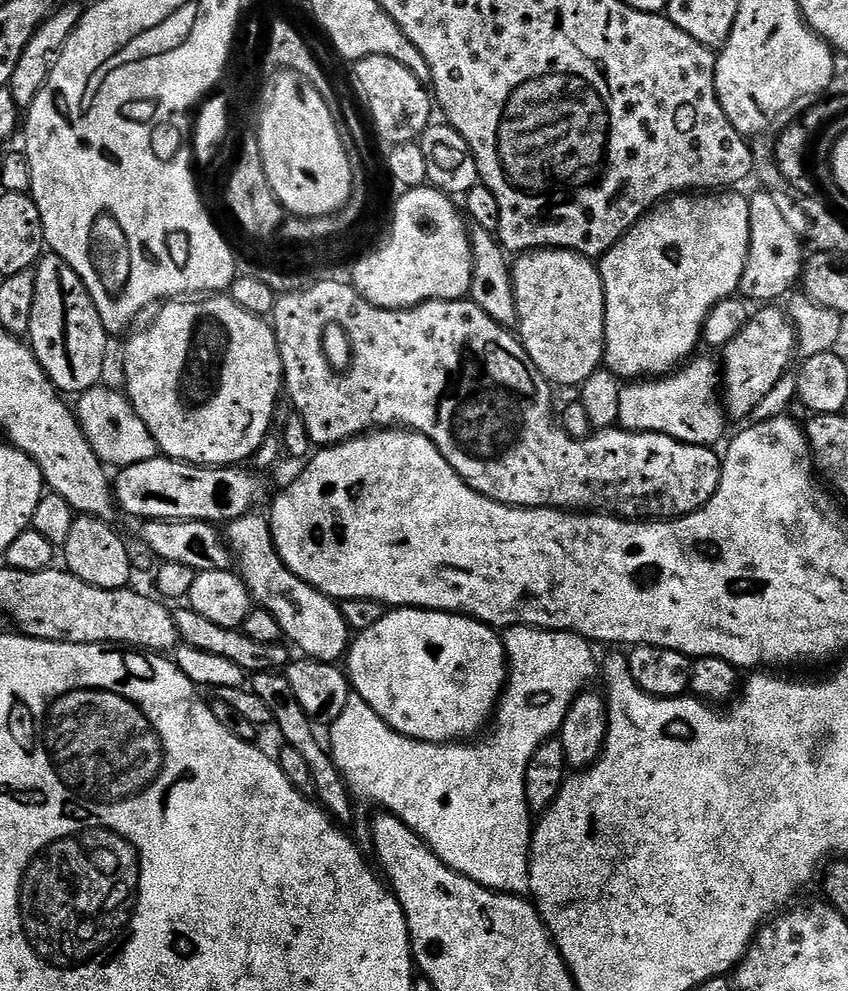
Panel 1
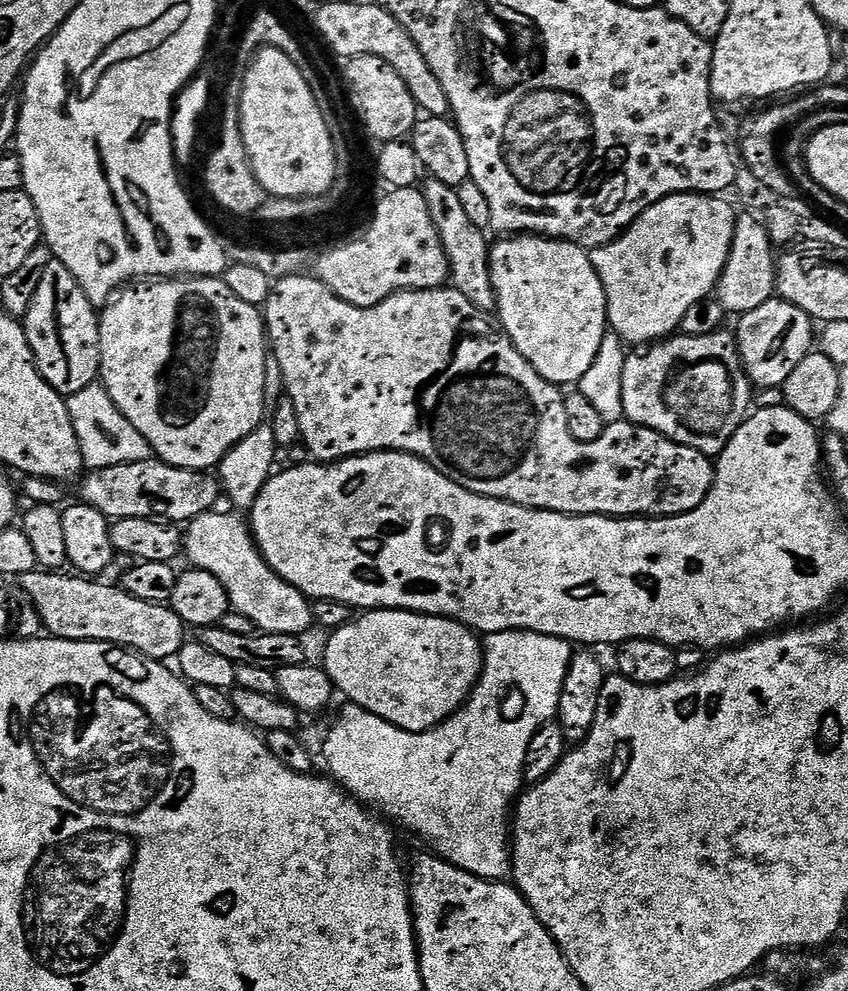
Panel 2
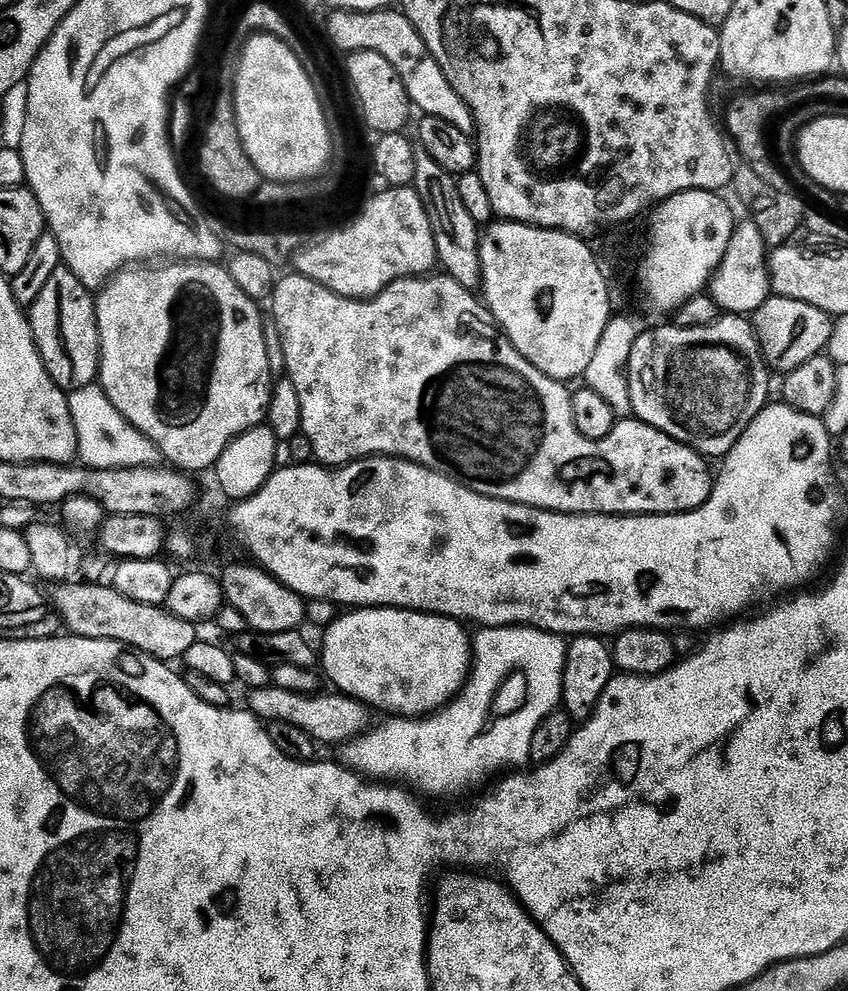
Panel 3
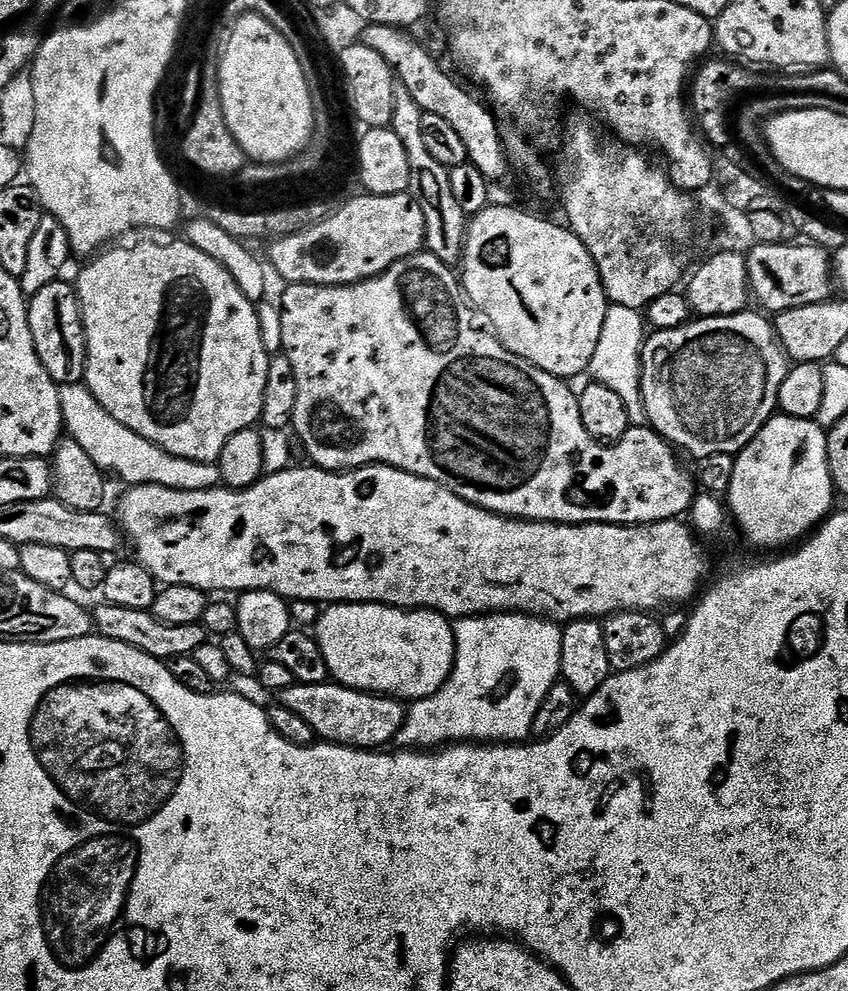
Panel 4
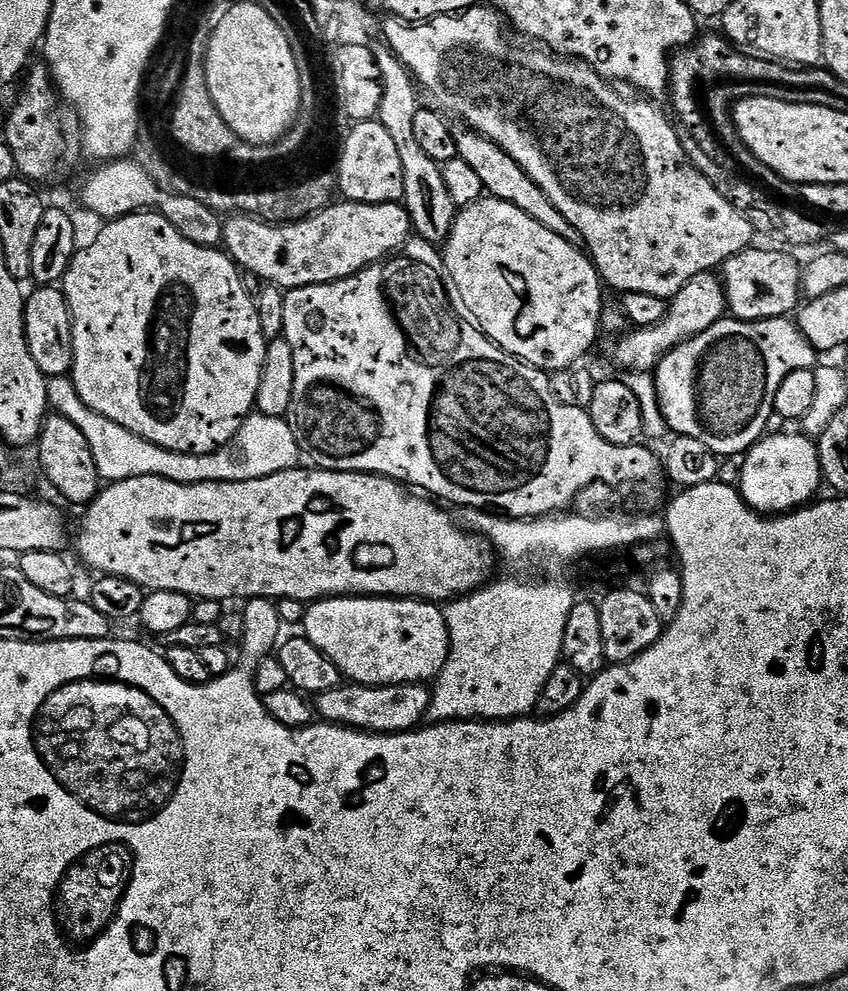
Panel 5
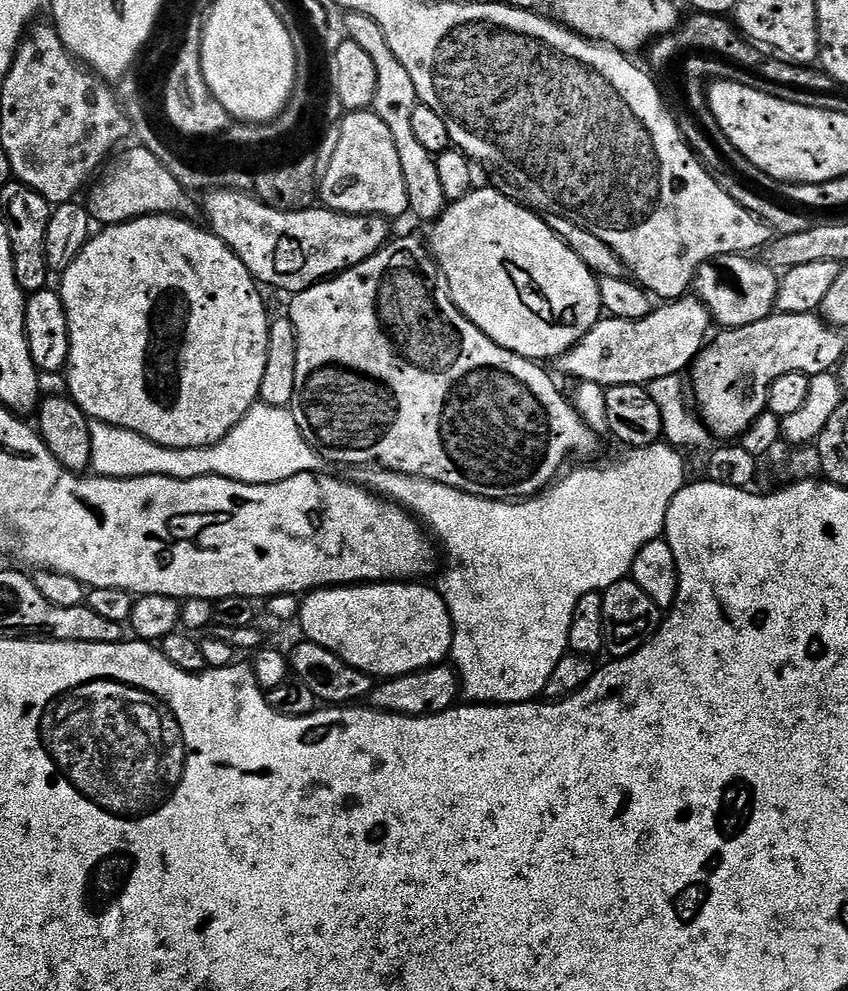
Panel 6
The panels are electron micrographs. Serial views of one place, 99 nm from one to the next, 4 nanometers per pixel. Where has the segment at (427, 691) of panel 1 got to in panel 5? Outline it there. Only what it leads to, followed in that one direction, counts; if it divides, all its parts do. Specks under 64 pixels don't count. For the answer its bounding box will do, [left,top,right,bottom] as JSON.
[302,596,450,684]

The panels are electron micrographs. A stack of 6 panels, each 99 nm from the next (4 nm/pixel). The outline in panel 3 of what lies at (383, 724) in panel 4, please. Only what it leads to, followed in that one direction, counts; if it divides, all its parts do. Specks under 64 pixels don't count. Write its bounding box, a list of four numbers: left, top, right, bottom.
[247,682,370,746]

